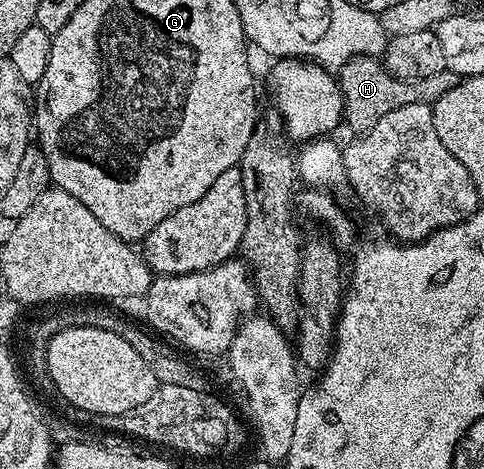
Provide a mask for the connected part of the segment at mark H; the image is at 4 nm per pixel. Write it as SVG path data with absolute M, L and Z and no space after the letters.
M358 55L345 66L338 68L337 78L343 94L343 123L352 127L352 132L368 131L385 113L393 113L393 109L401 109L401 105L417 105L429 103L434 105L444 93L449 93L453 85L457 85L461 76L444 69L441 73L432 73L430 77L420 79L402 79L389 73L386 66L376 56Z

